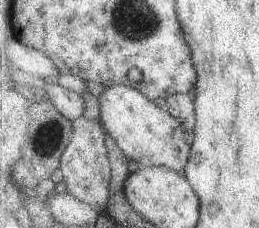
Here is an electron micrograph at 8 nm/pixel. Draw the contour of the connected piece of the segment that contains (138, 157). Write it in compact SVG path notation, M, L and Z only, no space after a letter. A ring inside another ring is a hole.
M128 83L107 87L100 96L100 102L100 121L130 159L139 162L140 167L168 166L178 172L186 171L192 156L192 144L186 138L183 122L168 112L162 103L153 101L141 89Z

